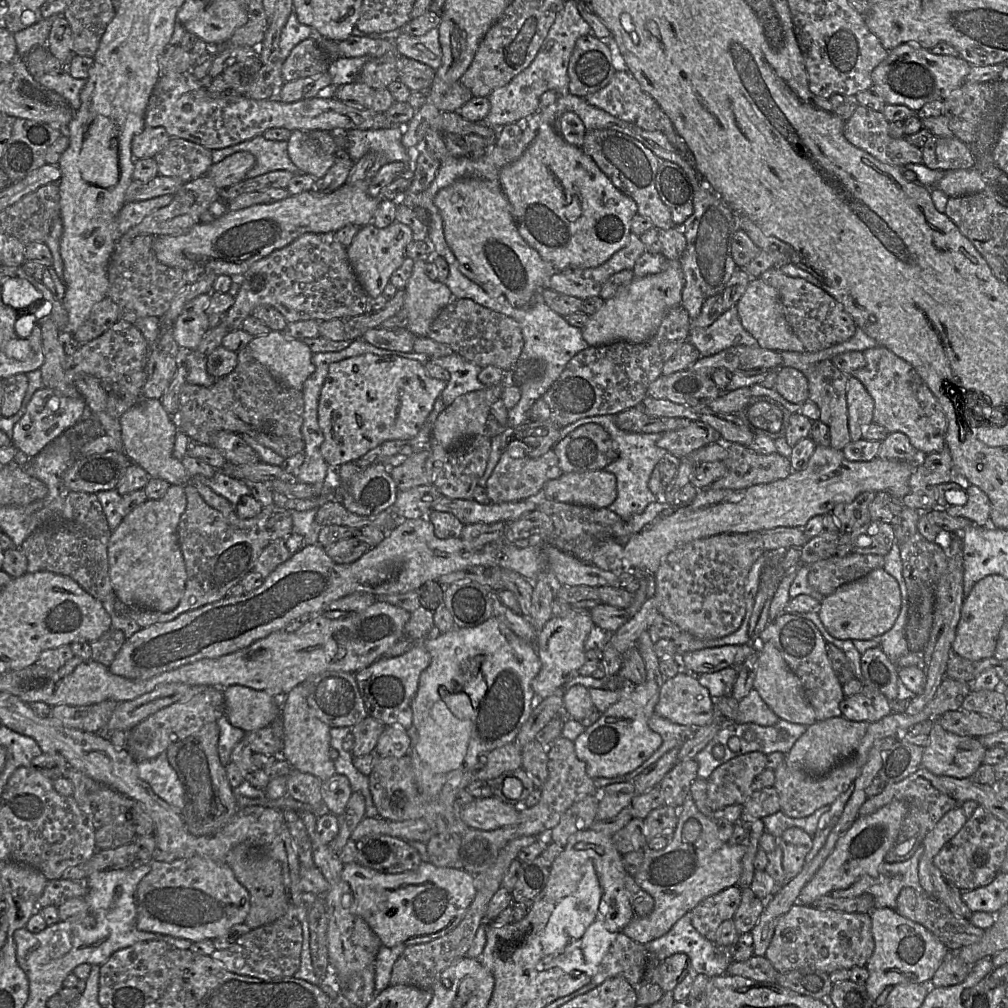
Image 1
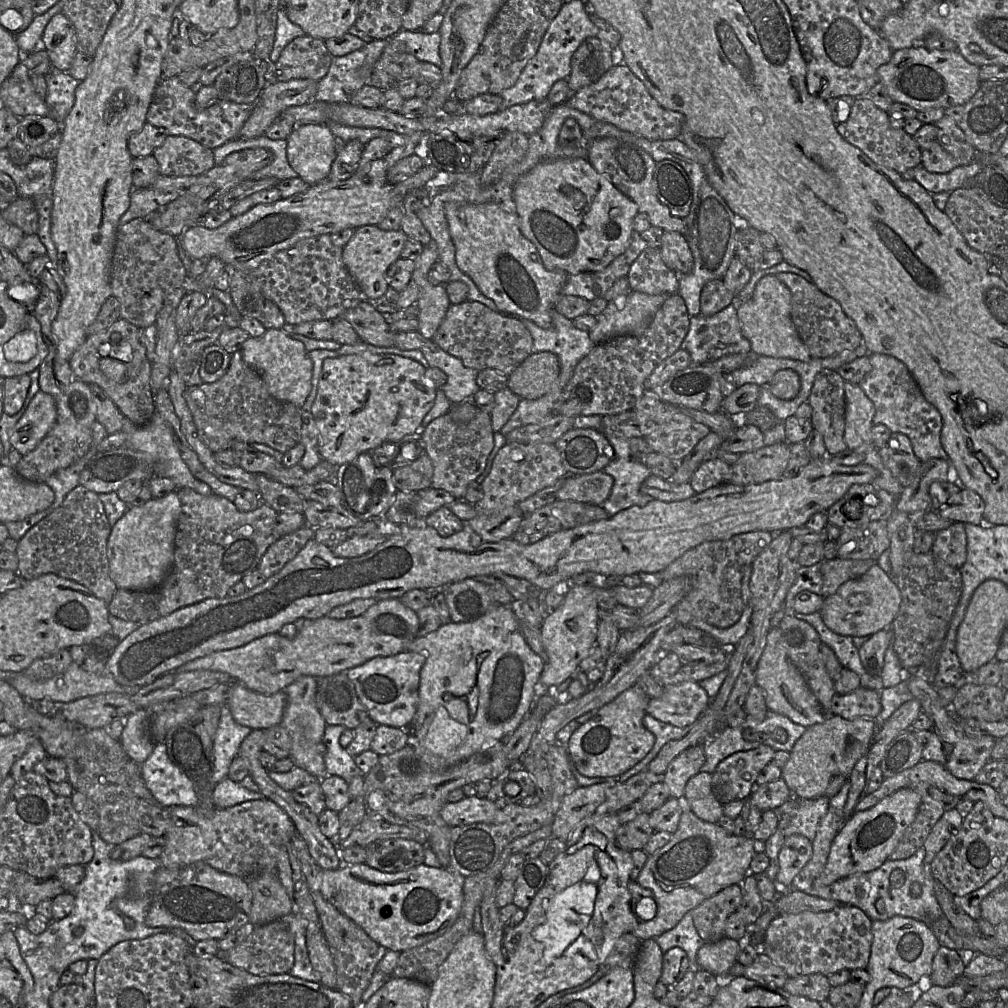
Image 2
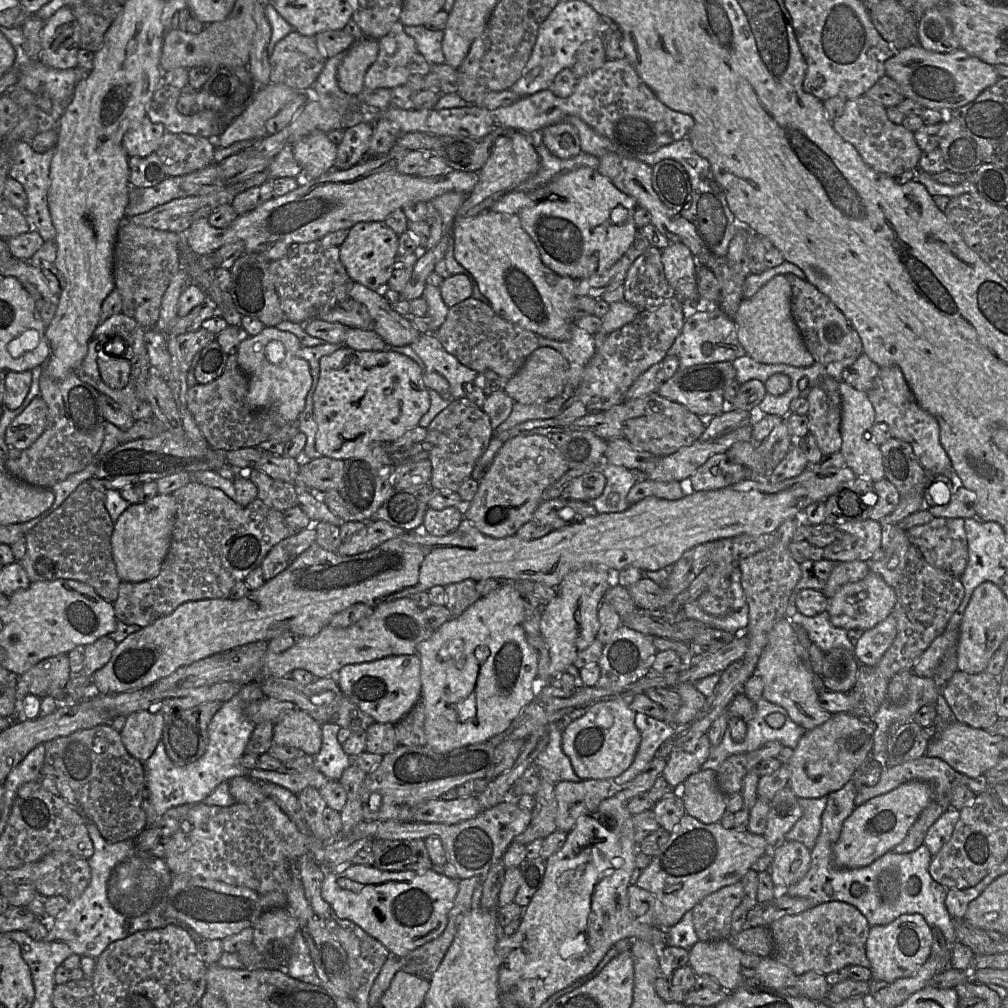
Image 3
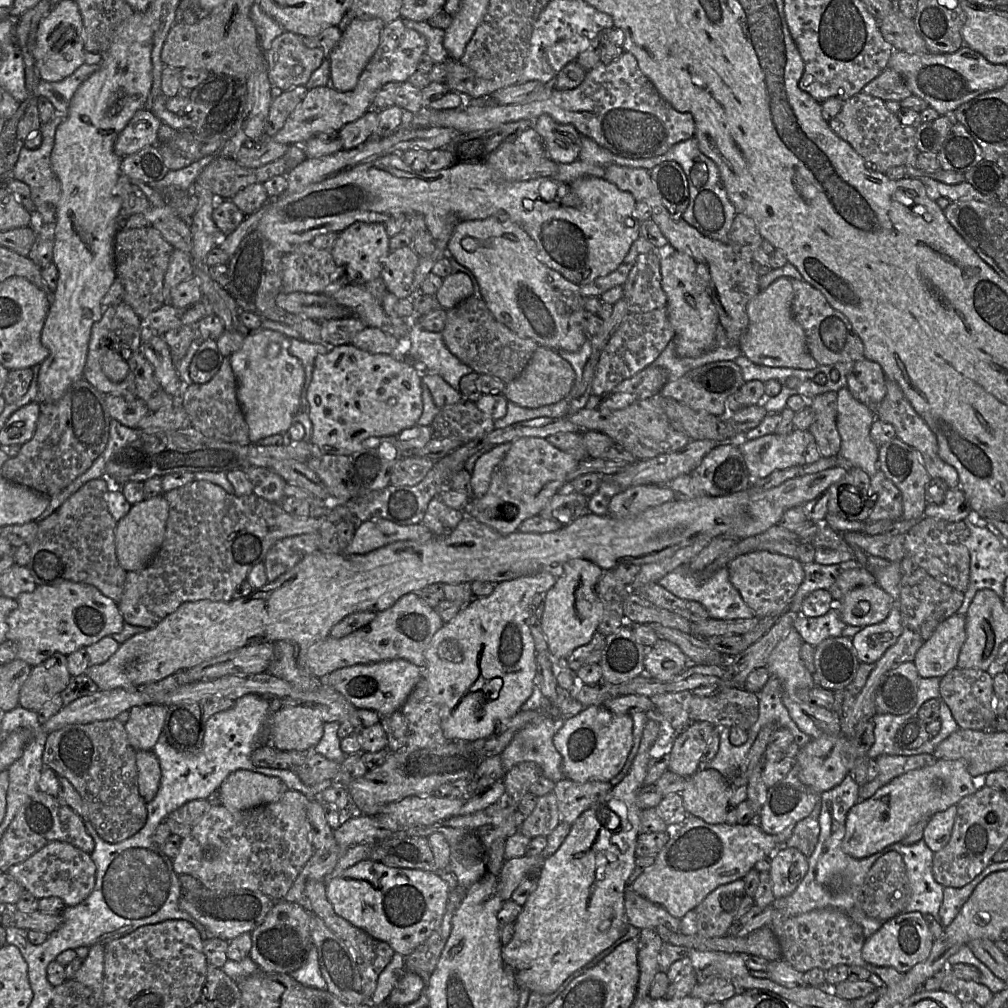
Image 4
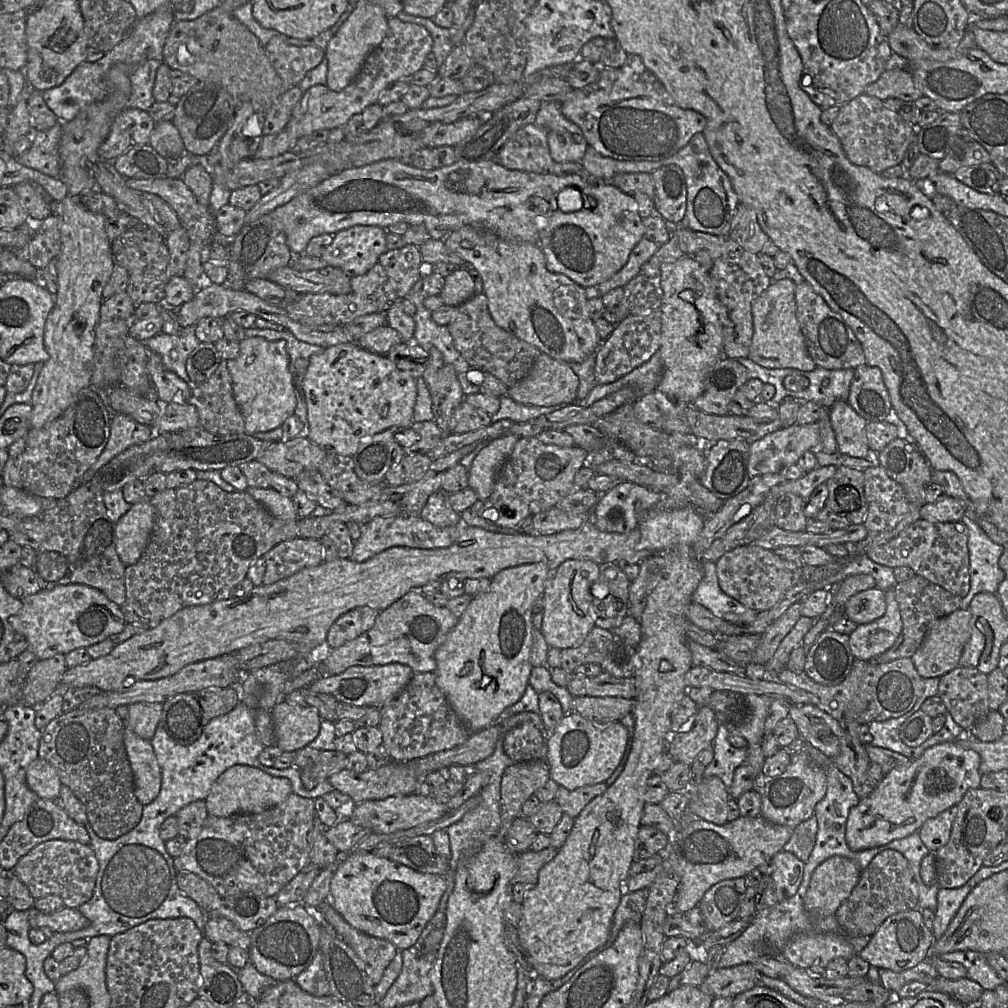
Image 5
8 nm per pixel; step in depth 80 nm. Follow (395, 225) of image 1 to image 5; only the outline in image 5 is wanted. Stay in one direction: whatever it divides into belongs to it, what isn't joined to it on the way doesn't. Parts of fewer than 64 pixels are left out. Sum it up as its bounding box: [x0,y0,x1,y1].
[321,225,387,278]

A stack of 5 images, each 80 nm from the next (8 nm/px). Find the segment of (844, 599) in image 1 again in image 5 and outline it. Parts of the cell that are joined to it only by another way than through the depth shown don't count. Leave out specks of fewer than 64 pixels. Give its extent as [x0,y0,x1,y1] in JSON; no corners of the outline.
[841,587,886,625]

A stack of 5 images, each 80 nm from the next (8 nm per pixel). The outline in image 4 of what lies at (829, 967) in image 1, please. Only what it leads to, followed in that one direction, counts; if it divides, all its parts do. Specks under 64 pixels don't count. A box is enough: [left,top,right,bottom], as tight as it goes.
[769,908,905,986]

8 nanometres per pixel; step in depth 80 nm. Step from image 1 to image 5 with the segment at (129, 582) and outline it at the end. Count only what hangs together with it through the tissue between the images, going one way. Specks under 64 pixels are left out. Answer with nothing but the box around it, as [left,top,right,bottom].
[116,498,155,566]

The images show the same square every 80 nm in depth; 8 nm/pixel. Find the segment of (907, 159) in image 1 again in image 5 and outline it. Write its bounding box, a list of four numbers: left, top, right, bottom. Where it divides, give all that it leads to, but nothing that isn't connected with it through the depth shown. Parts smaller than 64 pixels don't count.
[830,93,916,174]

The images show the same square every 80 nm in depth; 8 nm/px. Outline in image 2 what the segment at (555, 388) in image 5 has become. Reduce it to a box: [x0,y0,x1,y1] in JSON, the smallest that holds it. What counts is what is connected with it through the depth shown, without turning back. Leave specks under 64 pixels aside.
[507,351,559,400]

